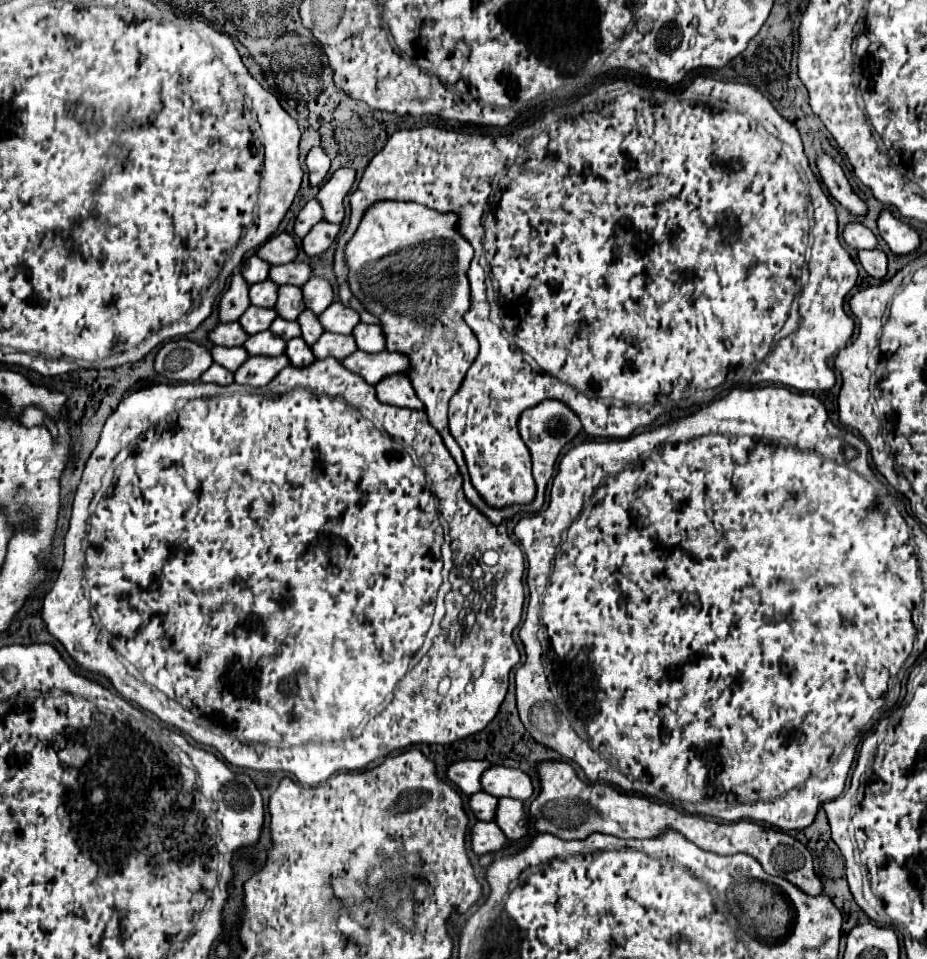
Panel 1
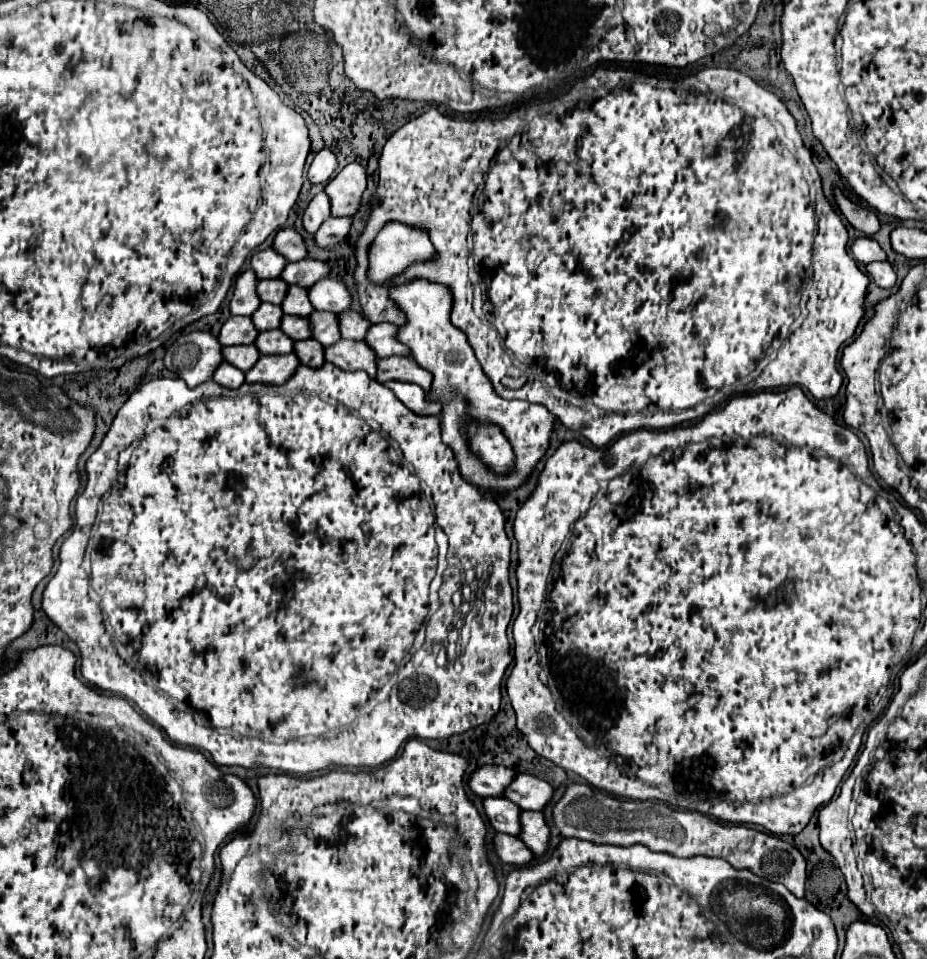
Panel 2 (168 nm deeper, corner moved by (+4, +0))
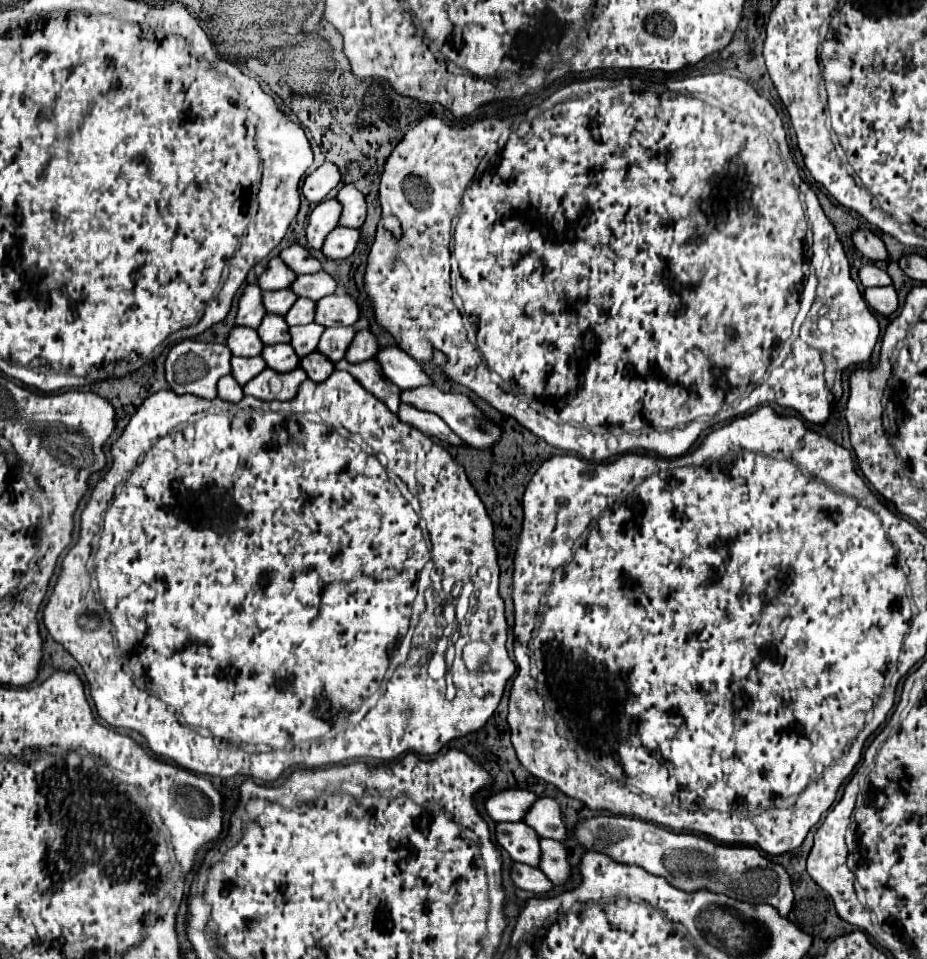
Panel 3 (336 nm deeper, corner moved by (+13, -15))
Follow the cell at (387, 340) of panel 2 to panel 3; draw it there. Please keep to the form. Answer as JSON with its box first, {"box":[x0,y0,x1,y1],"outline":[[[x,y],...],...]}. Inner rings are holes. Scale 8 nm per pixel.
{"box":[374,347,432,389],"outline":[[[382,347],[374,359],[380,363],[382,373],[400,389],[414,389],[432,383],[422,365],[398,347]]]}

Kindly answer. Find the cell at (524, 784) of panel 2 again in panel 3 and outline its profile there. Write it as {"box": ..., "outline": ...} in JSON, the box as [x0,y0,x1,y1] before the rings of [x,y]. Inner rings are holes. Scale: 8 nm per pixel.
{"box":[522,797,566,841],"outline":[[[540,797],[532,803],[530,811],[522,819],[526,825],[530,825],[540,837],[558,839],[562,841],[566,837],[566,827],[562,823],[560,807],[550,797]]]}

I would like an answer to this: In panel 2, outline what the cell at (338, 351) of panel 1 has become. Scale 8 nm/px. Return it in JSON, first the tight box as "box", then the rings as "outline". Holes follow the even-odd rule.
{"box":[325,340,377,380],"outline":[[[339,340],[331,348],[325,348],[325,360],[341,370],[365,370],[375,380],[377,354],[365,342]]]}

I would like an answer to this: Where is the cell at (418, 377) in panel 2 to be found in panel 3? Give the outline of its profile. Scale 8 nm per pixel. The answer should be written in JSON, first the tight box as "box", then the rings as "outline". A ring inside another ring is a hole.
{"box":[400,385,500,449],"outline":[[[424,385],[424,387],[416,387],[416,389],[406,389],[400,391],[400,401],[408,403],[420,411],[432,411],[438,417],[442,417],[446,421],[446,425],[466,443],[470,443],[472,447],[478,449],[486,449],[490,445],[494,445],[500,437],[500,427],[496,423],[492,423],[490,419],[486,419],[476,407],[474,403],[466,397],[466,395],[452,395],[452,393],[442,393],[436,385]]]}

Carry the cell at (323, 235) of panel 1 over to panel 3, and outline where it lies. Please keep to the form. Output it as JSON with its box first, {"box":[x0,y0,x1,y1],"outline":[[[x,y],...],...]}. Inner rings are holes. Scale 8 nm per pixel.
{"box":[322,227,360,259],"outline":[[[336,227],[334,231],[328,233],[326,243],[322,245],[322,253],[328,259],[346,259],[356,249],[358,239],[360,239],[360,231],[358,229]]]}

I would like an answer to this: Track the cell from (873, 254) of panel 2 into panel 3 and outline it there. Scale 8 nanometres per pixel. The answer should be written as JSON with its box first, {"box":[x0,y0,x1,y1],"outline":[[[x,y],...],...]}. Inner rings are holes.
{"box":[858,265,892,287],"outline":[[[862,265],[858,271],[858,277],[860,277],[864,287],[876,287],[876,285],[890,285],[892,283],[888,273],[876,265]]]}

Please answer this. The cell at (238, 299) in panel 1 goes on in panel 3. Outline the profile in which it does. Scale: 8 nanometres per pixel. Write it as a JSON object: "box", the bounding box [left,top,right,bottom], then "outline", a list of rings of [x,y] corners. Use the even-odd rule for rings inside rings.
{"box":[236,285,266,329],"outline":[[[246,285],[242,291],[242,297],[238,301],[238,313],[236,313],[236,325],[252,327],[256,329],[266,315],[262,307],[262,291],[258,285]]]}

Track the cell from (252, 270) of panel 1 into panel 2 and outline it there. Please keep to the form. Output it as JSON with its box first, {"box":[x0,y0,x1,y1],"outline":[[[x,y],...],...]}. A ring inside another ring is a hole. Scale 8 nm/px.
{"box":[251,248,287,278],"outline":[[[267,248],[263,252],[255,252],[251,256],[251,268],[255,270],[257,278],[279,278],[279,272],[283,272],[287,260],[275,252],[273,248]]]}

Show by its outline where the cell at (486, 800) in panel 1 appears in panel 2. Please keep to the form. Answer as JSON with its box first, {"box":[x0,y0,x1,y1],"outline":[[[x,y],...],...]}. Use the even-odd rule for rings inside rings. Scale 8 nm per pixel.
{"box":[485,798,521,836],"outline":[[[507,798],[485,800],[485,814],[497,832],[519,836],[519,812],[521,808]]]}

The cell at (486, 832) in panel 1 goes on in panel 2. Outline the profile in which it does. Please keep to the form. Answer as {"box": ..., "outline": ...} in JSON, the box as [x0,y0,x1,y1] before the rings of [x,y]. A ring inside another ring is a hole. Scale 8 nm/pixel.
{"box":[495,834,535,866],"outline":[[[509,834],[495,836],[495,850],[503,862],[513,864],[513,866],[527,866],[535,858],[535,854],[519,838],[509,836]]]}

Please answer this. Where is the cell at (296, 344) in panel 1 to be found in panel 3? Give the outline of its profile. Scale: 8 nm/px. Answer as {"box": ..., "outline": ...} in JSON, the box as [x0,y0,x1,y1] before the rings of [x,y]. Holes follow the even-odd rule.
{"box":[300,351,334,383],"outline":[[[318,351],[302,357],[302,359],[300,359],[300,367],[306,371],[308,379],[312,379],[312,381],[316,381],[316,383],[328,379],[330,373],[334,371],[334,365],[332,365],[322,353],[318,353]]]}

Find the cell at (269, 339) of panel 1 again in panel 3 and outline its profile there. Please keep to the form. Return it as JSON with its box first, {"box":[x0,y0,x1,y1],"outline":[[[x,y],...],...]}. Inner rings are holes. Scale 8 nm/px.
{"box":[260,345,300,373],"outline":[[[270,345],[264,347],[260,355],[266,361],[266,365],[278,373],[288,373],[300,363],[298,355],[294,355],[294,349],[290,345]]]}

